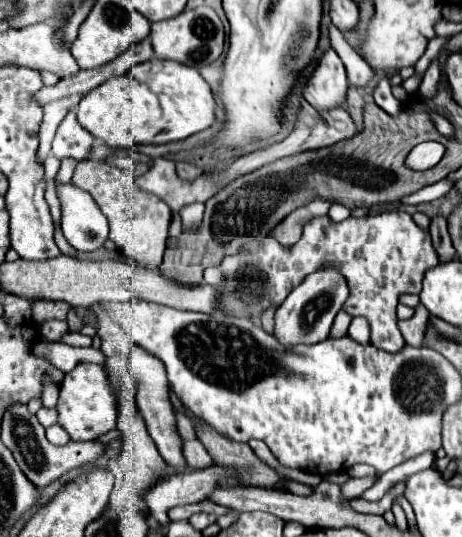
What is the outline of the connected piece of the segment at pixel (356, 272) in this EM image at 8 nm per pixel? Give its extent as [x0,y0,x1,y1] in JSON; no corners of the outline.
[220,211,438,351]

